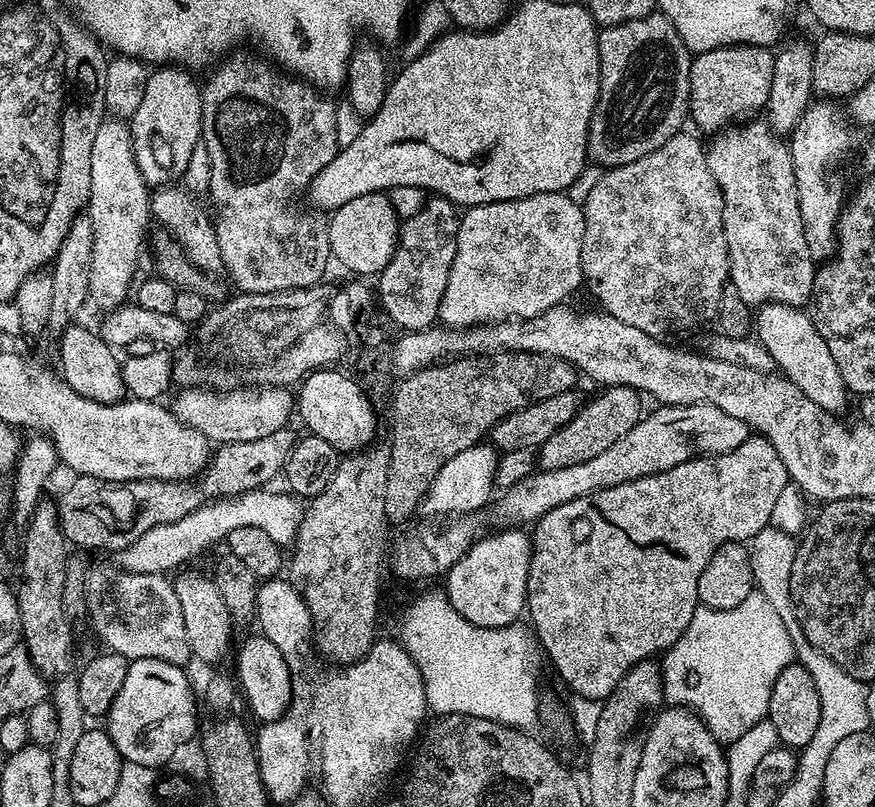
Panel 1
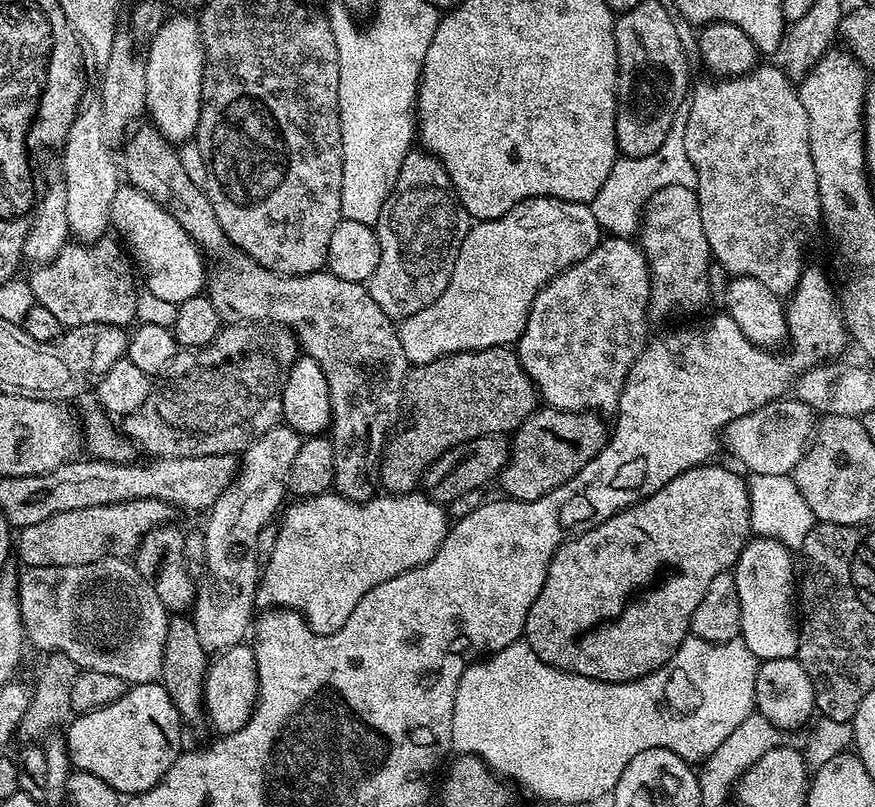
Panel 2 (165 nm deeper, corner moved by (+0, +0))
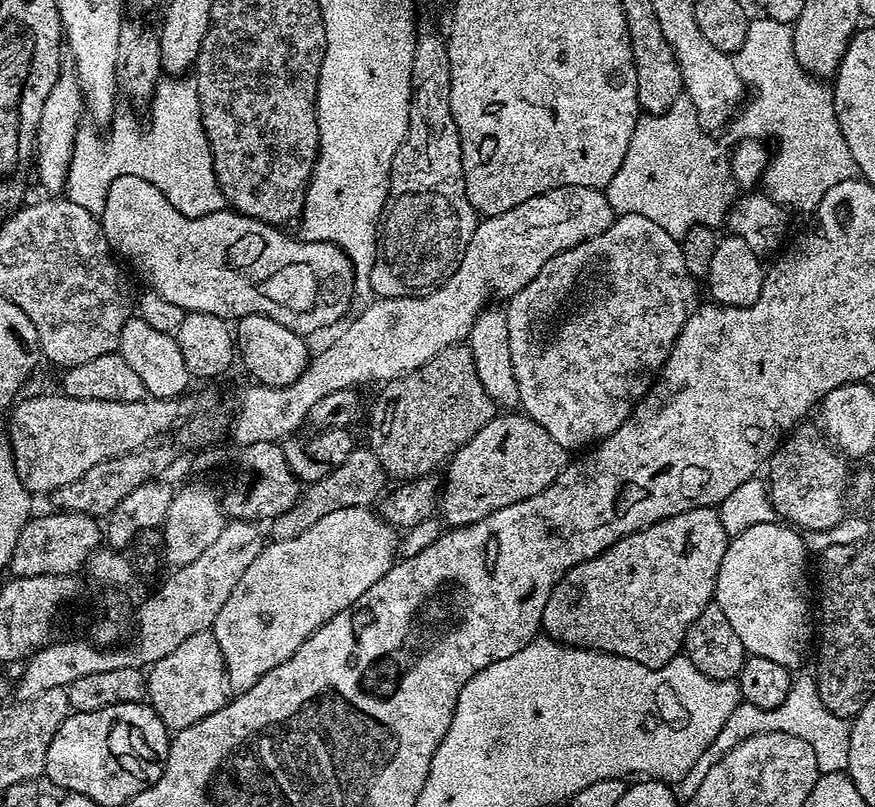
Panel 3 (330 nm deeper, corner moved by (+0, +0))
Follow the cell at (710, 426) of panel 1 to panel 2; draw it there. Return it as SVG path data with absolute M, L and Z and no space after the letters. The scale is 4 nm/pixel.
M781 398L726 425L722 444L738 463L749 468L749 473L787 476L799 466L813 443L812 418L814 411L809 405L795 398Z

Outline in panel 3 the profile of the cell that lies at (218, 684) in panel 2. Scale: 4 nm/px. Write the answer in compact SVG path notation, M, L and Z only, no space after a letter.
M210 630L190 634L182 646L170 650L166 658L147 669L147 703L173 733L194 726L194 722L202 722L202 718L217 712L229 699L228 671L222 658L222 646L218 646L218 638L214 638Z

